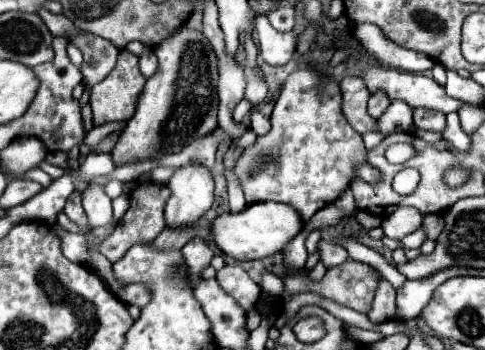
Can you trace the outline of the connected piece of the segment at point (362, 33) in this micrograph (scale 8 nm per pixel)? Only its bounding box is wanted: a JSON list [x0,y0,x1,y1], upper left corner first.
[353,24,433,72]

